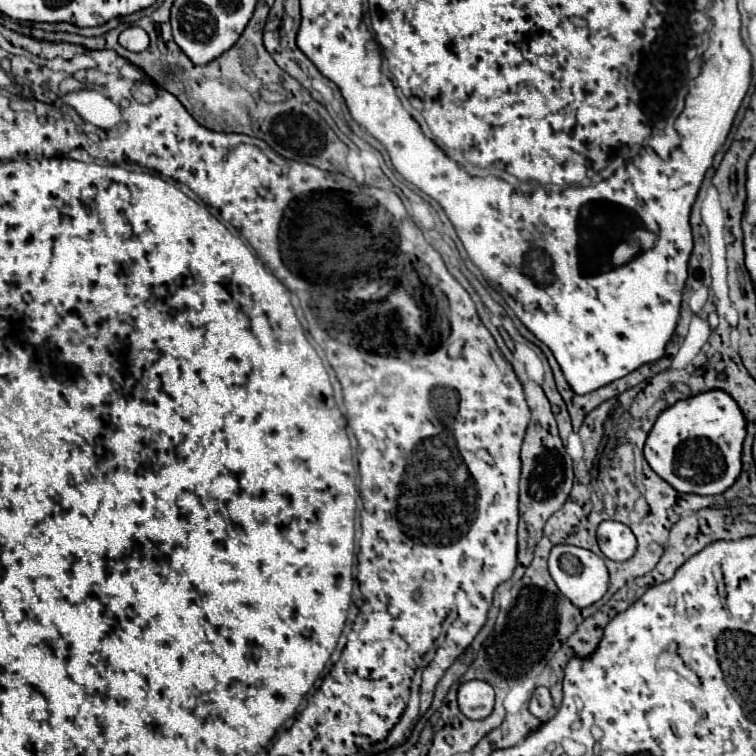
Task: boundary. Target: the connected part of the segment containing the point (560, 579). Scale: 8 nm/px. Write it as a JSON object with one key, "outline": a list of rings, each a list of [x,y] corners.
{"outline":[[[568,544],[554,546],[552,552],[550,552],[550,558],[548,558],[548,568],[550,568],[552,580],[556,582],[556,586],[560,588],[560,592],[576,608],[588,608],[588,606],[592,606],[608,590],[608,570],[606,570],[604,560],[600,556],[596,556],[594,552],[586,550],[586,548],[568,546]]]}

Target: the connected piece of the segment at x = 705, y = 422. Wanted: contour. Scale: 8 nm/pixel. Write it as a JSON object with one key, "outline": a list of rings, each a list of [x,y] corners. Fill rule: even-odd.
{"outline":[[[710,390],[666,408],[644,444],[644,458],[650,468],[674,490],[686,494],[722,494],[742,470],[742,442],[746,420],[738,404],[722,390]]]}

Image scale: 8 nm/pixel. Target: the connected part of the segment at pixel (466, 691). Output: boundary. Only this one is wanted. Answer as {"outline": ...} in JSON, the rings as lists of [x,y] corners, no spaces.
{"outline":[[[482,680],[464,682],[458,690],[458,704],[470,720],[482,720],[490,716],[494,708],[494,690],[488,682]]]}

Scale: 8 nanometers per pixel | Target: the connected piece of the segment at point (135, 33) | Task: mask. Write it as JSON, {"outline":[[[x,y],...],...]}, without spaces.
{"outline":[[[132,26],[132,28],[126,28],[122,34],[120,34],[120,44],[130,50],[130,52],[142,52],[148,48],[148,34],[138,28],[138,26]]]}

